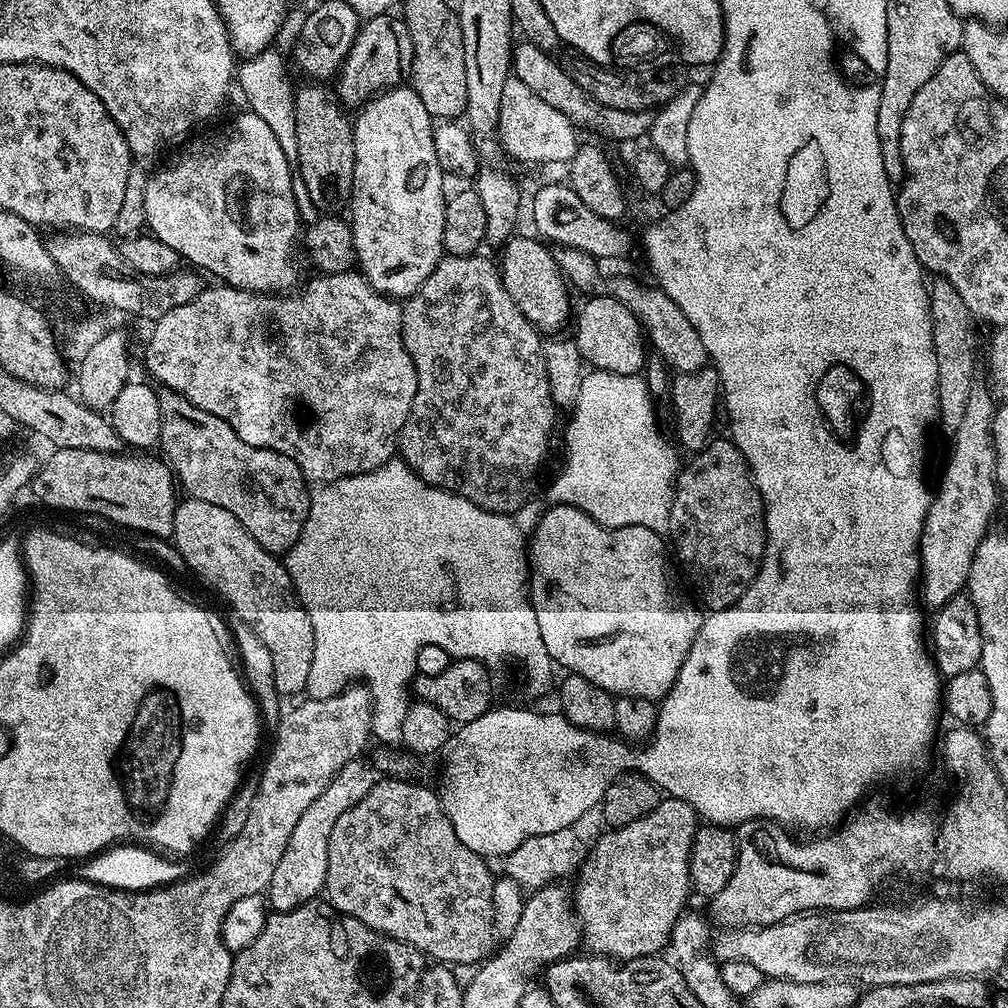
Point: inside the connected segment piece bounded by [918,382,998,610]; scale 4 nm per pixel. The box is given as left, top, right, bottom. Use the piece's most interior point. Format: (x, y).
(957, 521)

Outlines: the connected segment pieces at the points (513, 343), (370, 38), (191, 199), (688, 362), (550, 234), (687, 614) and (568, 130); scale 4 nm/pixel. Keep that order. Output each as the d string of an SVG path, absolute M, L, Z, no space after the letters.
M484 254L445 255L444 259L438 262L438 266L434 266L430 278L426 278L426 282L418 286L413 296L403 301L400 313L402 314L402 342L414 362L418 390L414 394L412 412L398 433L399 459L435 488L445 488L447 492L453 492L474 502L474 506L482 506L482 510L487 512L516 514L516 511L536 492L536 483L540 480L540 467L548 456L548 443L552 440L552 431L556 428L556 415L558 415L556 403L550 394L541 333L537 332L536 327L528 321L526 314L522 314L522 310L514 306L514 298L506 294L506 286L504 279L500 277L499 267L493 261L491 264Z
M385 14L382 16L365 19L360 25L358 34L354 38L354 46L350 46L350 54L346 54L344 65L340 67L338 81L340 85L335 85L334 91L341 105L356 104L363 106L376 95L377 92L384 92L387 88L395 88L405 79L406 73L412 67L412 43L408 27L404 25L403 19L399 15Z
M243 110L217 136L212 136L209 140L201 142L197 148L192 148L189 152L184 152L177 158L176 164L168 164L161 172L156 172L144 184L144 220L148 223L147 231L156 236L162 242L170 246L170 249L177 252L179 259L186 262L189 260L193 269L201 273L209 272L212 276L217 276L217 281L223 282L230 288L241 288L247 292L270 292L273 294L284 294L289 290L295 289L296 268L292 265L292 255L296 252L296 239L301 239L302 224L300 228L300 216L302 209L297 206L297 189L292 189L292 180L294 184L294 168L290 163L290 158L278 146L278 138L274 138L274 130L258 118L250 110Z
M616 276L612 280L610 294L615 300L622 302L622 306L626 306L630 314L634 314L634 318L644 330L647 341L651 347L653 344L661 356L659 359L669 369L682 373L696 372L700 368L709 367L708 351L706 346L702 346L702 338L698 338L698 330L694 330L690 318L686 318L686 314L678 310L674 298L670 298L661 288L655 286L647 288L632 276Z
M564 182L544 184L532 196L532 224L535 235L552 246L577 248L601 261L611 256L624 256L628 252L628 236L613 221L598 218L594 210L586 207L586 202L574 194L574 190Z
M553 504L545 509L545 512L540 516L540 521L536 524L536 529L532 532L532 536L530 532L530 539L527 541L526 547L530 569L532 609L538 618L538 630L542 630L542 642L550 654L553 665L560 667L561 664L565 668L563 670L565 673L586 678L590 682L594 682L594 686L611 692L616 698L637 696L657 702L663 700L665 694L674 686L674 682L682 670L682 662L686 662L686 654L690 654L690 646L694 646L694 638L698 634L702 619L701 609L695 603L692 605L690 601L684 600L683 594L675 592L671 582L668 581L668 560L664 557L665 537L654 530L646 530L646 526L607 528L594 518L590 518L582 510L569 504Z
M509 75L504 83L500 117L496 127L499 143L516 160L524 164L567 165L578 147L578 129L559 110L553 110L547 102L542 102L517 76Z

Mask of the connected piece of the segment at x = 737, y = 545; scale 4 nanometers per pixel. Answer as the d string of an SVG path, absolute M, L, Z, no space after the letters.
M713 439L704 449L695 453L688 465L679 469L676 486L672 494L670 510L670 540L676 543L676 556L684 563L686 571L692 575L696 588L700 591L699 603L705 609L717 612L728 608L754 582L764 559L764 500L752 481L752 471L748 469L744 456L731 439Z

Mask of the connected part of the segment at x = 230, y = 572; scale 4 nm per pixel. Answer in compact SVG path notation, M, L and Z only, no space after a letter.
M181 499L176 505L170 540L181 552L187 567L192 572L196 571L232 607L231 611L248 622L254 634L266 644L274 662L274 686L280 696L287 698L295 692L303 693L306 678L310 678L310 666L314 666L314 626L310 626L310 616L301 608L300 601L292 591L292 580L283 563L273 553L267 552L252 537L250 530L246 530L246 526L242 526L242 522L230 514L230 510L222 510L222 506L213 506L211 502Z

